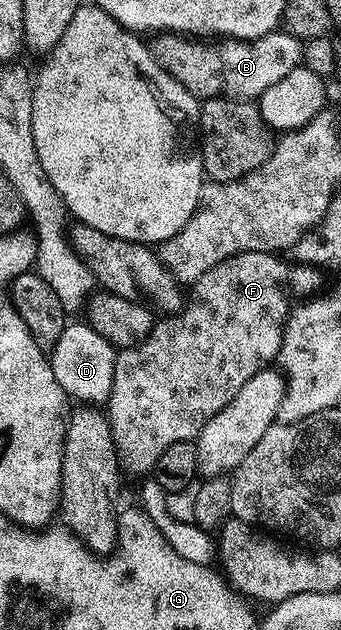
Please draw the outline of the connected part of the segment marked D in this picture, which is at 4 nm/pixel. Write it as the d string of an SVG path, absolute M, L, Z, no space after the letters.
M79 321L77 323L68 323L68 326L61 337L57 340L50 353L51 367L53 368L54 378L59 384L63 392L68 397L75 397L76 401L87 404L103 404L110 398L113 384L113 372L115 371L115 355L117 353L116 347L113 347L100 333L96 332L92 326L86 322Z

